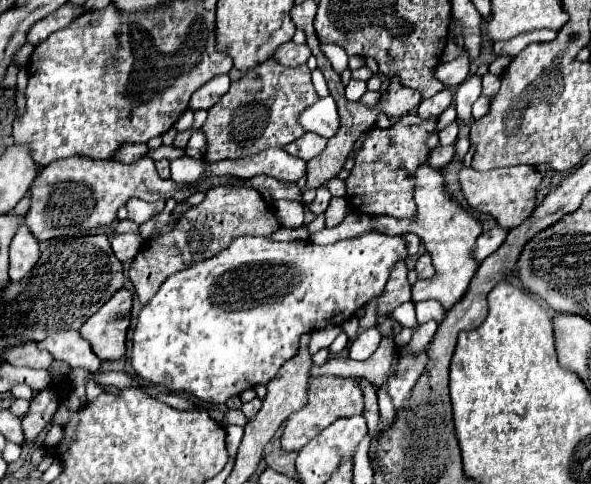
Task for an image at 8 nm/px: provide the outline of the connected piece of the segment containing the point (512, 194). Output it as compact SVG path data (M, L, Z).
M512 165L512 167L498 167L492 171L476 171L472 167L462 167L458 173L460 189L466 197L468 205L474 209L492 215L500 227L512 229L532 213L536 207L536 189L542 181L542 175L530 165Z

